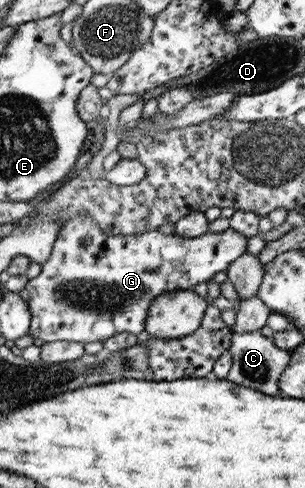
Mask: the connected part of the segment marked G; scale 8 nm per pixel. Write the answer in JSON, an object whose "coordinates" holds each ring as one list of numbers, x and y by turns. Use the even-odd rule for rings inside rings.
{"coordinates":[[81,210,68,219,59,229,53,240,49,257,41,264,37,277,28,279,18,296,24,301,30,313,27,334,43,343,58,340,66,342,103,342,113,334,143,330,144,319,150,301,166,292,191,291,198,283,206,283,213,274,227,269,228,264,245,252,247,236,228,227,217,233,206,232,196,238,178,237,176,234,163,234,157,229,112,236,104,234]]}

